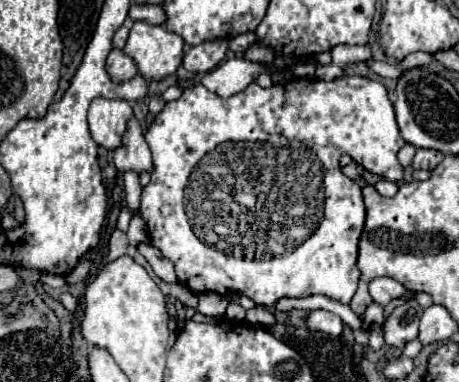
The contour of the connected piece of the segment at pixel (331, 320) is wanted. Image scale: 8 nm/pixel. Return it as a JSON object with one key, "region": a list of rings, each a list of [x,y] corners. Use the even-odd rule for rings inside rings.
{"region":[[[314,310],[314,312],[310,312],[310,316],[308,316],[308,328],[326,332],[326,334],[330,334],[330,336],[340,336],[342,330],[344,330],[344,324],[342,324],[342,320],[340,320],[336,314],[332,314],[332,312]]]}

